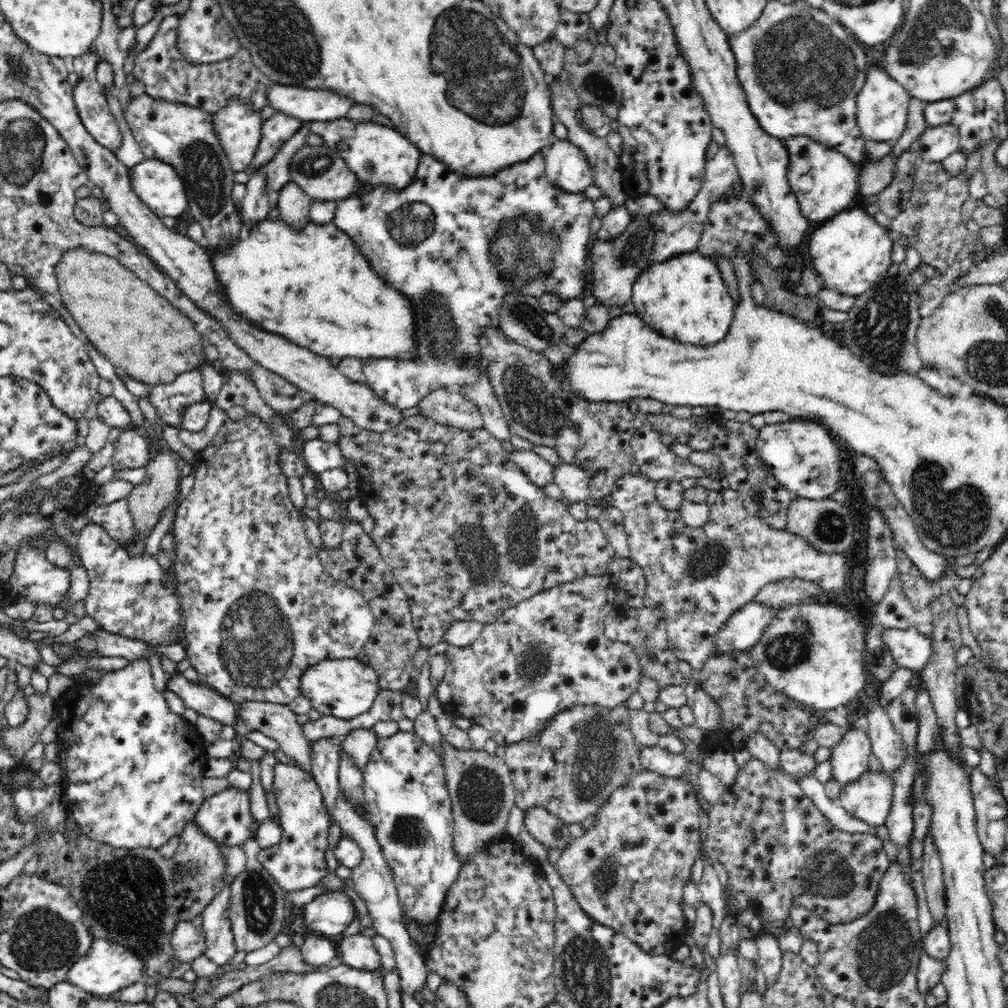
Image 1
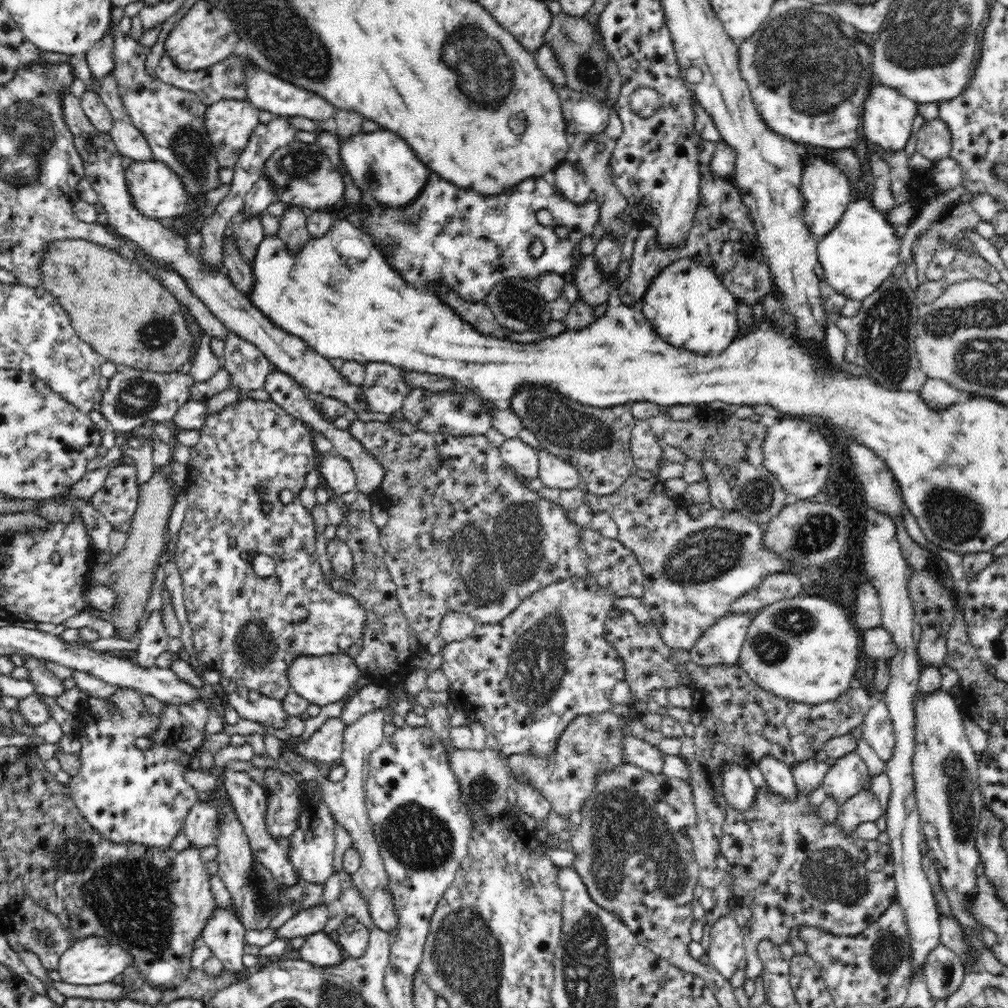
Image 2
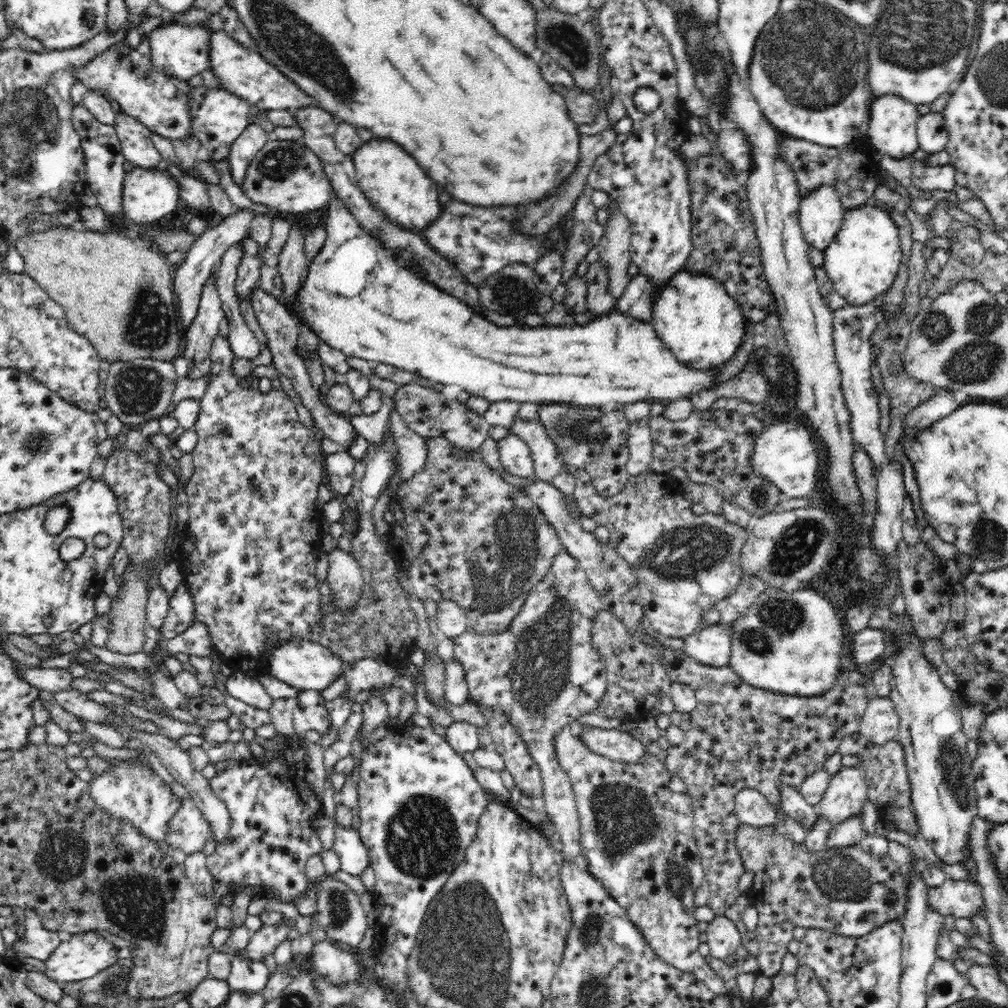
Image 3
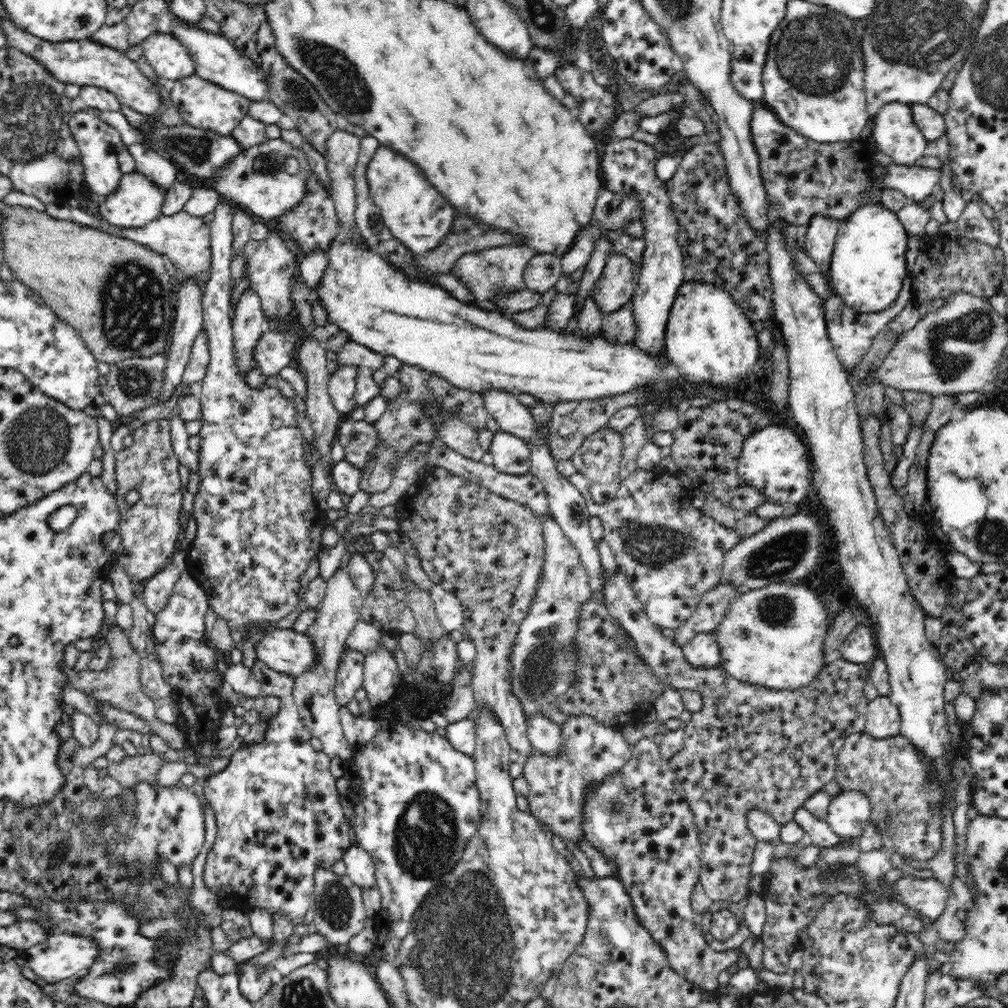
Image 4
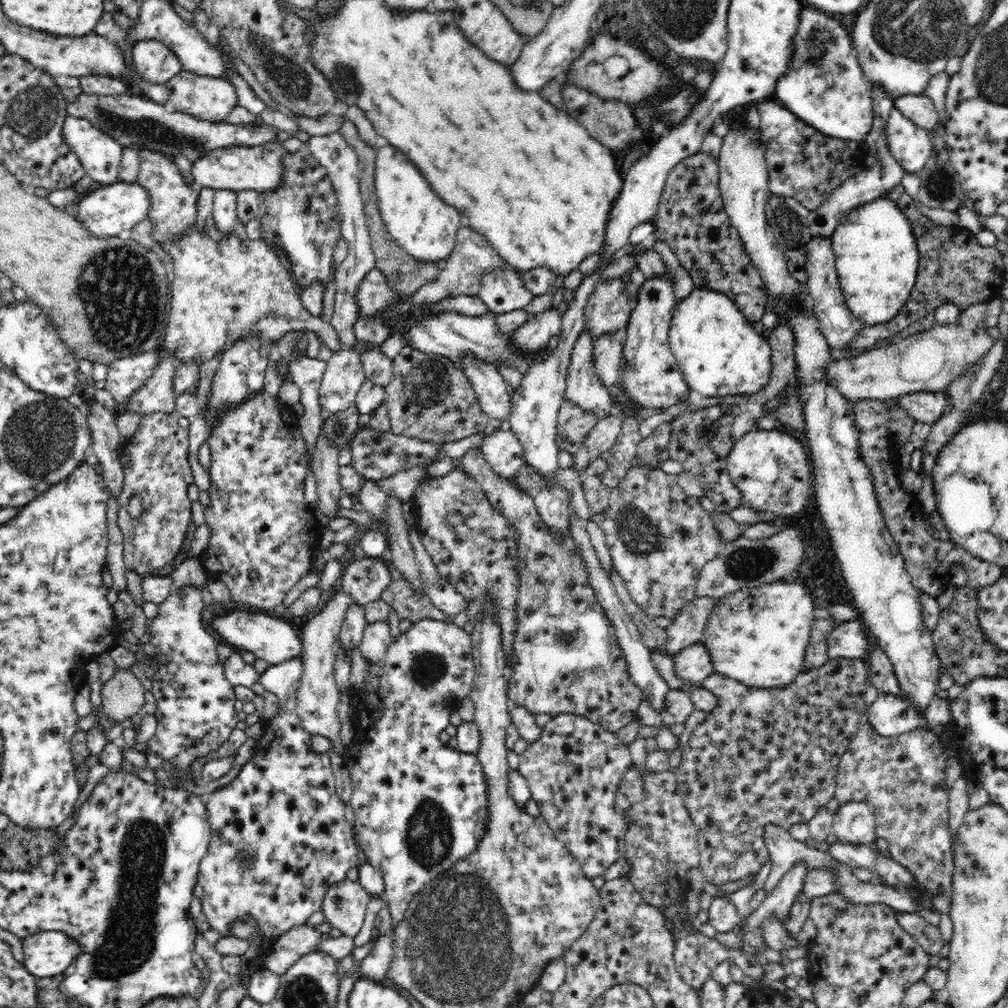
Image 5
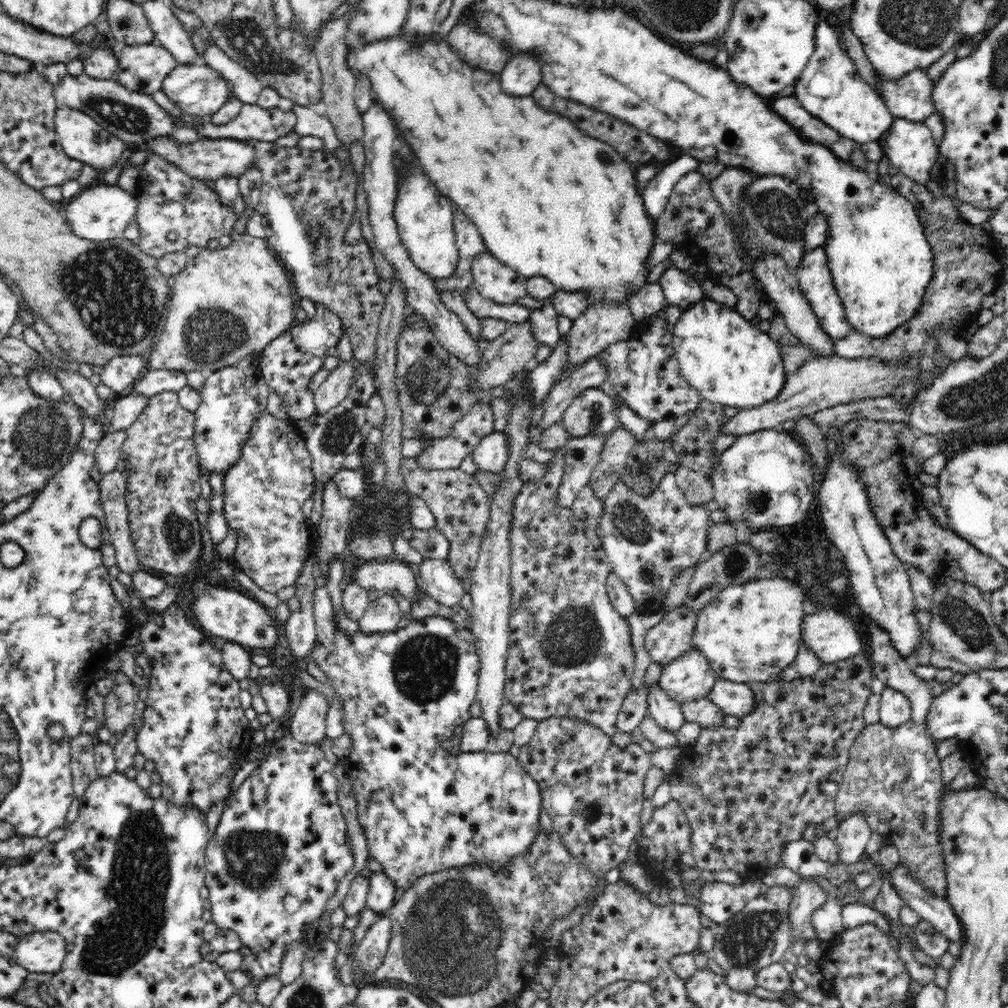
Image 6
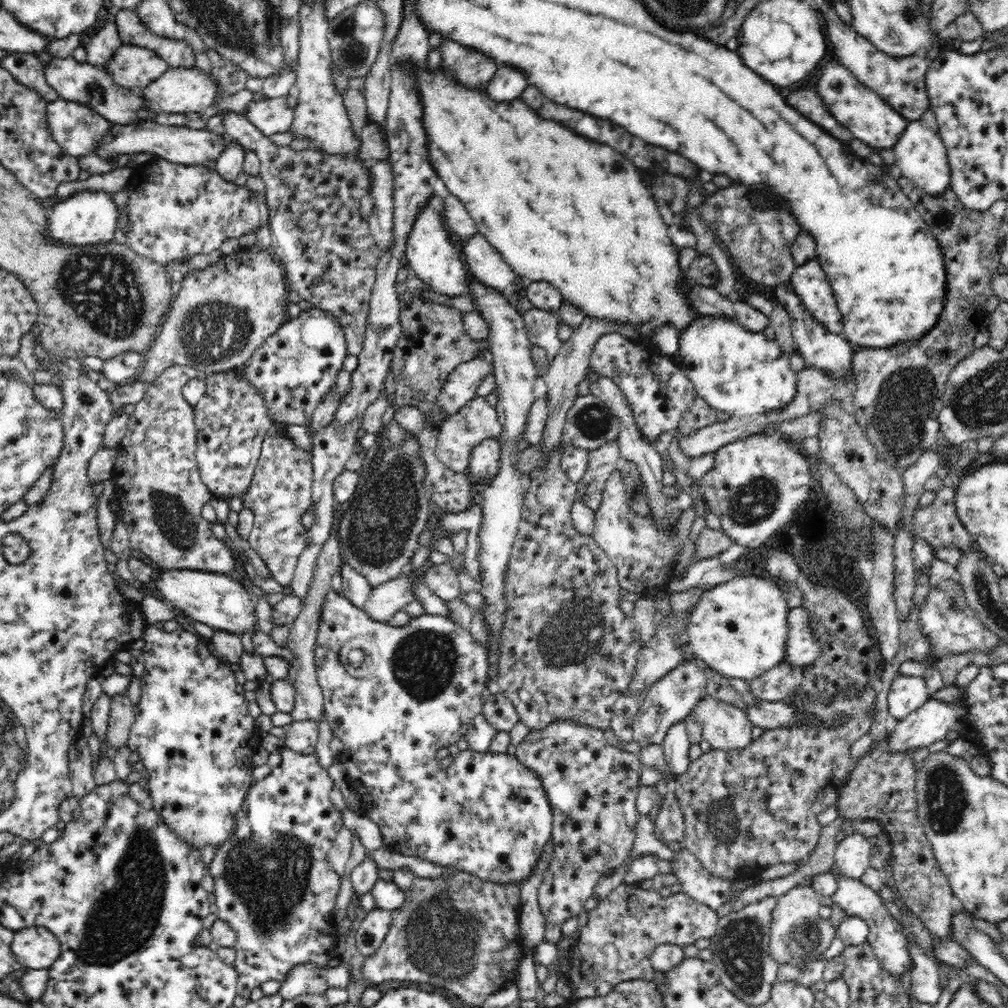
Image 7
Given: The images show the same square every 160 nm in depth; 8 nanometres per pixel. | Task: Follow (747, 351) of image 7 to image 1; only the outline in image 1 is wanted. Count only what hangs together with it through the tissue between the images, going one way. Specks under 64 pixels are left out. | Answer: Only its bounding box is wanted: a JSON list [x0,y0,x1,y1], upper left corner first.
[631,250,737,346]

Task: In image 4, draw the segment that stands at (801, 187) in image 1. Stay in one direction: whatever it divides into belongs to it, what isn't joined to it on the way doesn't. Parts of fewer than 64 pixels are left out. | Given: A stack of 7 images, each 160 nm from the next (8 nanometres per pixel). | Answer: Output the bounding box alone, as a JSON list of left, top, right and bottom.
[805,213,840,277]

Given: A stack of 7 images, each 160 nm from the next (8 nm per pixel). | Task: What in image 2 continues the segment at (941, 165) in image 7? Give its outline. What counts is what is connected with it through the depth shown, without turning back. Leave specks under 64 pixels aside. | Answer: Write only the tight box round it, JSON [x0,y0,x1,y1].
[860,83,918,150]

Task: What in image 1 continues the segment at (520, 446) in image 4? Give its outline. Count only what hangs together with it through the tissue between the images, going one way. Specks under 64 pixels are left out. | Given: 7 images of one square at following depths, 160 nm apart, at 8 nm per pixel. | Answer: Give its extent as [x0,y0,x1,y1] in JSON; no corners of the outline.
[511,450,555,489]

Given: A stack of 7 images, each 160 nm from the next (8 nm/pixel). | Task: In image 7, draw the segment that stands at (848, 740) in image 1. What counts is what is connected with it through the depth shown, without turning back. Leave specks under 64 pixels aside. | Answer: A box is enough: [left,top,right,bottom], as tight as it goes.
[835,830,872,879]

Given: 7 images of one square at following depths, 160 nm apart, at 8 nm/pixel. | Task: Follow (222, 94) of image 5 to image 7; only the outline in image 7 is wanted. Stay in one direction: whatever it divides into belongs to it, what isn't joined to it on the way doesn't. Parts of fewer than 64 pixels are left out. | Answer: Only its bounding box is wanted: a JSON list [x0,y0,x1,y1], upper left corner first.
[139,67,218,117]

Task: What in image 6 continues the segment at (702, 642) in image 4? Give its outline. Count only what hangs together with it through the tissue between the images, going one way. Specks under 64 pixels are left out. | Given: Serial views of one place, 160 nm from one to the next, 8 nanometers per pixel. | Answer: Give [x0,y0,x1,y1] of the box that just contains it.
[659,648,719,705]

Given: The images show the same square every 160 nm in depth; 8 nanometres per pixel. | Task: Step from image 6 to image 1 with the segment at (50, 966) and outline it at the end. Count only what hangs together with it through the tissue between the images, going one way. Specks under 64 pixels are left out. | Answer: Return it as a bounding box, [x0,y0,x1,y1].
[67,938,145,996]

